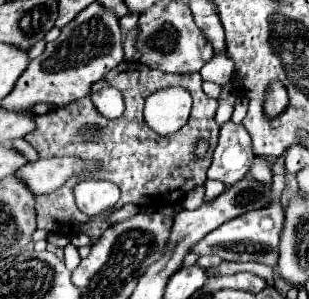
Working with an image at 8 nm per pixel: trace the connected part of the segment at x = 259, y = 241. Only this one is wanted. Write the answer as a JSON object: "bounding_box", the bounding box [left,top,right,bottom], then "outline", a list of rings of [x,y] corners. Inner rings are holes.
{"bounding_box":[190,155,286,267],"outline":[[[280,155],[272,165],[272,175],[274,175],[272,177],[274,203],[270,203],[270,207],[262,211],[250,211],[250,215],[242,215],[242,219],[232,219],[230,223],[224,223],[222,227],[214,229],[210,235],[200,239],[194,247],[190,247],[190,251],[196,255],[218,255],[224,261],[256,261],[274,267],[278,261],[278,241],[284,223],[284,211],[280,207],[280,193],[286,187],[284,155]]]}

